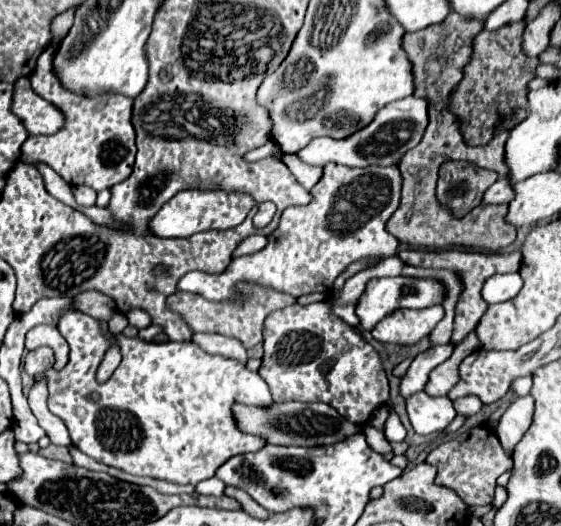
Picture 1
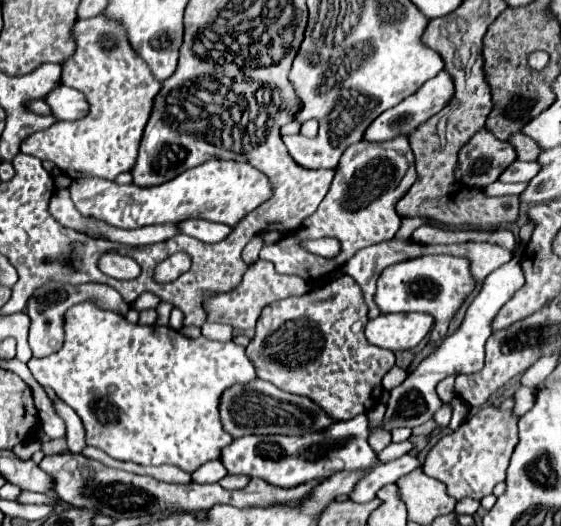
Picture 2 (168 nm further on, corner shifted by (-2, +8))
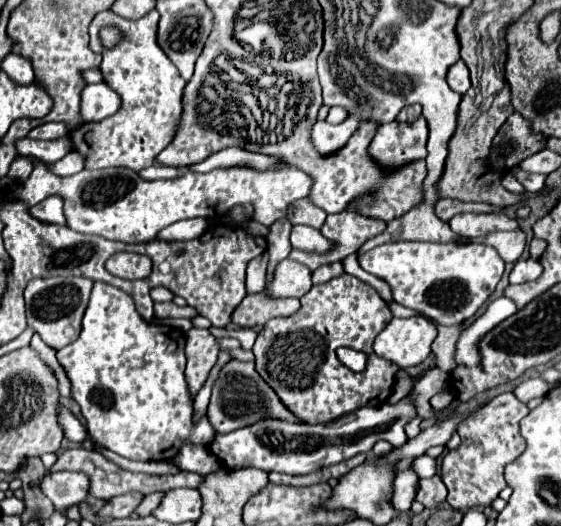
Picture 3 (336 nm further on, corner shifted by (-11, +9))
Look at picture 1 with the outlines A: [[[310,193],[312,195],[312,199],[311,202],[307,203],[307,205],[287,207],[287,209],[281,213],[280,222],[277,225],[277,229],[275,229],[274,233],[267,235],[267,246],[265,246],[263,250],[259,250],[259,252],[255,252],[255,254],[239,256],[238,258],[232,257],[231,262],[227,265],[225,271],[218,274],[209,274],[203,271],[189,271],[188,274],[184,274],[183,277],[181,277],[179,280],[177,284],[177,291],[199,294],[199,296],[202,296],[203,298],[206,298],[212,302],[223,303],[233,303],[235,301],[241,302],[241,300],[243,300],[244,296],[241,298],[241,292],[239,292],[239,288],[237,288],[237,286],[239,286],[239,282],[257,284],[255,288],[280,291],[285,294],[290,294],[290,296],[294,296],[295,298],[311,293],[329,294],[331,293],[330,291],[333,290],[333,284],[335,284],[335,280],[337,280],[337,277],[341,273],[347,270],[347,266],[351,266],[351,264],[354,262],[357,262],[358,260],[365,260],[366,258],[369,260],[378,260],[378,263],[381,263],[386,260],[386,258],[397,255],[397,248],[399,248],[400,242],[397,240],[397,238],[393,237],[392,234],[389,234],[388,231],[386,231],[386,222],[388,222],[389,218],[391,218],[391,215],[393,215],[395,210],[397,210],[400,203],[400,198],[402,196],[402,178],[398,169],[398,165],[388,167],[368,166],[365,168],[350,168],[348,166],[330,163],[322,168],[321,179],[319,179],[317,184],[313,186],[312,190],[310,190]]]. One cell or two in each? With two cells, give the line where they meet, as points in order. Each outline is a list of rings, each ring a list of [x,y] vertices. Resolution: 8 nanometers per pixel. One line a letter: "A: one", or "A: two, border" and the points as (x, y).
A: one

